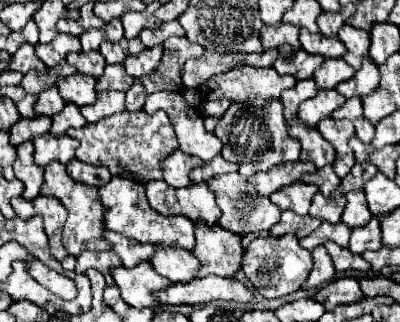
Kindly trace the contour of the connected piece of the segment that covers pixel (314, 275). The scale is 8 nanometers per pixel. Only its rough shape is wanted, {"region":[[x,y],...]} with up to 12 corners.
{"region":[[325,246],[313,250],[313,270],[303,288],[323,286],[335,278]]}

